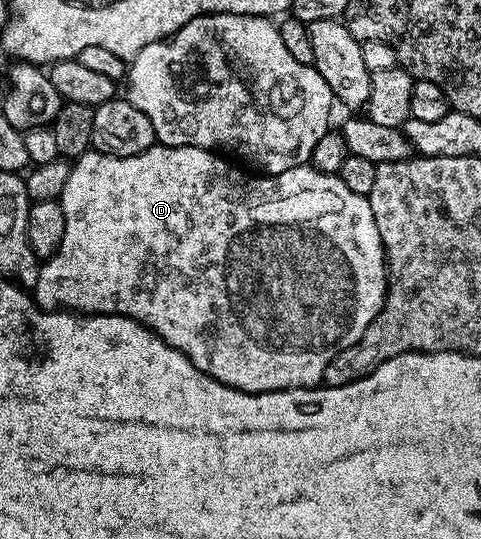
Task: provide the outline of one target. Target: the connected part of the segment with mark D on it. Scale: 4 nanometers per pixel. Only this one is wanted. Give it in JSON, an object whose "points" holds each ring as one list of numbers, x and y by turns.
{"points":[[155,144,150,150,144,150,135,156,127,156,126,158,111,156,110,154,101,154,98,150,90,149,88,154,76,159,70,165,70,175,67,176,66,186,63,188,59,197,61,207,65,213,63,240,59,244,57,251,50,258,46,258,40,263,37,272,37,282,31,287,31,293,37,305,42,310,56,310,60,308,79,314,122,314,128,318,135,319,137,322,142,322,148,330,153,331,154,334,157,334,167,344,171,344,171,348,183,352,187,356,187,360,191,360,191,364,195,364,195,368,199,368,199,372,207,372,207,376,211,376,216,382,222,382,231,388,242,390,248,394,262,394,263,392,271,392,272,390,292,390,295,386,308,388,318,385,324,379,325,369,330,360,339,352,351,348,361,339,363,332,367,332,371,320,375,320,375,316,380,312,382,304,385,303,385,287,387,285,385,249,383,248,383,240,379,234,379,228,375,224,375,216,371,212,369,199,366,195,360,194,359,192,351,192,351,188,347,188,347,184,343,184,340,176,319,172,312,164,293,166,290,170,282,174,257,176,257,179,252,182,239,167,232,166,225,158,228,157,222,156,220,153,212,150,204,150,198,146,167,146,164,144]]}

